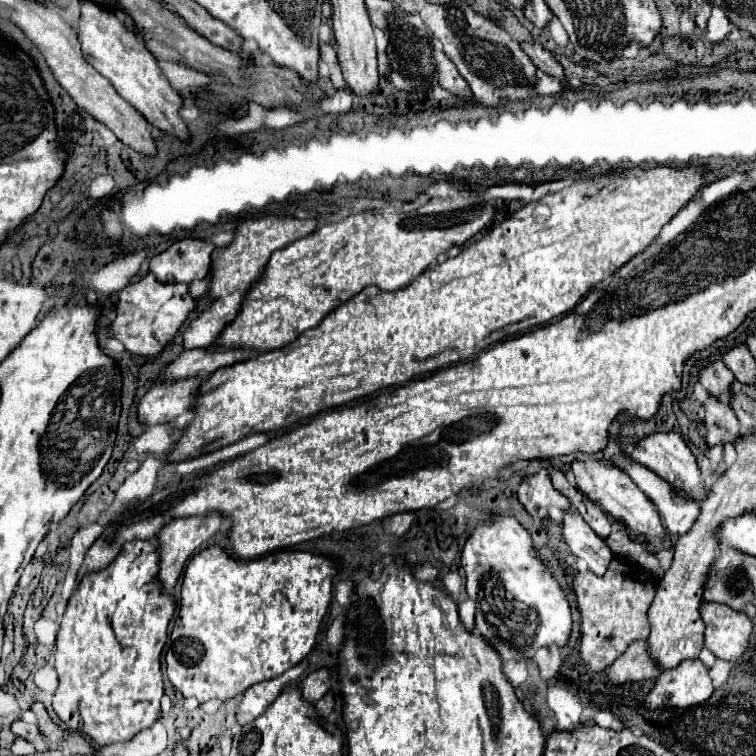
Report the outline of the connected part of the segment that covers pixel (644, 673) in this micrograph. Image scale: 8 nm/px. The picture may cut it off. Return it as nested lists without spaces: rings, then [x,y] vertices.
[[[633,641],[629,649],[605,669],[605,673],[611,683],[621,685],[627,681],[653,679],[661,673],[661,667],[657,667],[657,661],[649,655],[647,641]]]

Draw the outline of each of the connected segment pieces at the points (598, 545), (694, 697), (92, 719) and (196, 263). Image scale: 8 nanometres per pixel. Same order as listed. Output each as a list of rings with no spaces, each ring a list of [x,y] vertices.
[[[575,509],[565,511],[563,537],[577,559],[583,559],[595,575],[605,575],[609,561],[613,559],[613,551],[605,541],[599,539],[599,535],[581,519]]]
[[[701,659],[679,663],[677,669],[663,671],[647,697],[647,707],[691,707],[707,701],[713,693],[709,669]]]
[[[133,539],[125,543],[113,563],[101,571],[89,571],[83,575],[67,603],[61,627],[57,631],[55,671],[59,675],[59,687],[53,697],[53,709],[69,729],[89,735],[97,745],[129,741],[141,729],[151,727],[159,717],[159,701],[163,695],[159,659],[177,601],[163,589],[157,579],[157,571],[157,539]]]
[[[181,239],[181,241],[175,241],[167,251],[155,255],[151,259],[151,273],[163,281],[163,283],[191,283],[193,279],[203,279],[209,271],[211,271],[211,253],[215,251],[215,245],[203,241],[203,239]]]

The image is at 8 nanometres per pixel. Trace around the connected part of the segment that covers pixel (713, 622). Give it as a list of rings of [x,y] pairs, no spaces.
[[[703,603],[701,619],[707,625],[705,647],[717,659],[731,661],[731,663],[741,661],[753,631],[749,617],[721,603]]]

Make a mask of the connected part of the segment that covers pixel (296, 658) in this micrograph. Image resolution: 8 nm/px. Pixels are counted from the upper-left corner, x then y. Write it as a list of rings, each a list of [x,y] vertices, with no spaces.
[[[217,545],[199,551],[191,559],[191,563],[187,565],[187,571],[185,571],[185,577],[183,577],[179,611],[177,611],[173,631],[171,631],[171,645],[169,645],[169,651],[167,651],[167,677],[169,677],[169,681],[175,685],[175,689],[179,689],[183,693],[183,697],[197,697],[199,703],[205,703],[209,699],[225,701],[225,699],[237,697],[255,683],[279,677],[281,673],[285,673],[293,665],[297,665],[313,649],[315,637],[317,637],[319,627],[321,627],[321,621],[323,621],[323,617],[329,609],[329,603],[331,603],[331,581],[337,573],[339,573],[339,565],[331,557],[313,555],[313,553],[307,553],[307,551],[277,551],[277,553],[267,553],[263,557],[251,559],[251,561],[231,557],[229,553],[225,553]]]

